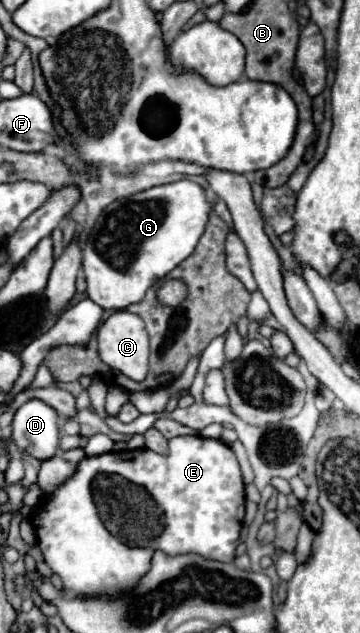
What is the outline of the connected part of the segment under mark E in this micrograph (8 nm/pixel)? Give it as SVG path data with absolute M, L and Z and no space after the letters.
M175 436L169 440L169 454L161 456L153 450L141 448L141 450L121 450L121 452L107 452L107 454L99 454L99 456L85 456L79 466L75 468L75 474L71 474L71 478L67 478L67 482L63 482L63 486L57 486L51 494L47 494L47 500L43 504L43 508L39 508L33 516L31 516L31 524L37 532L37 546L43 552L45 562L51 566L51 570L55 574L61 576L63 586L75 594L81 596L105 596L105 594L117 594L123 590L129 590L137 584L137 580L149 570L149 562L151 562L151 554L155 550L163 550L165 554L187 554L187 552L195 552L203 558L211 558L211 560L221 560L221 562L233 562L235 558L235 548L237 548L237 540L239 540L239 530L243 526L243 516L245 516L245 490L243 490L243 478L241 478L241 468L239 462L233 454L233 450L223 444L221 440L211 440L211 438L203 438L203 436Z

